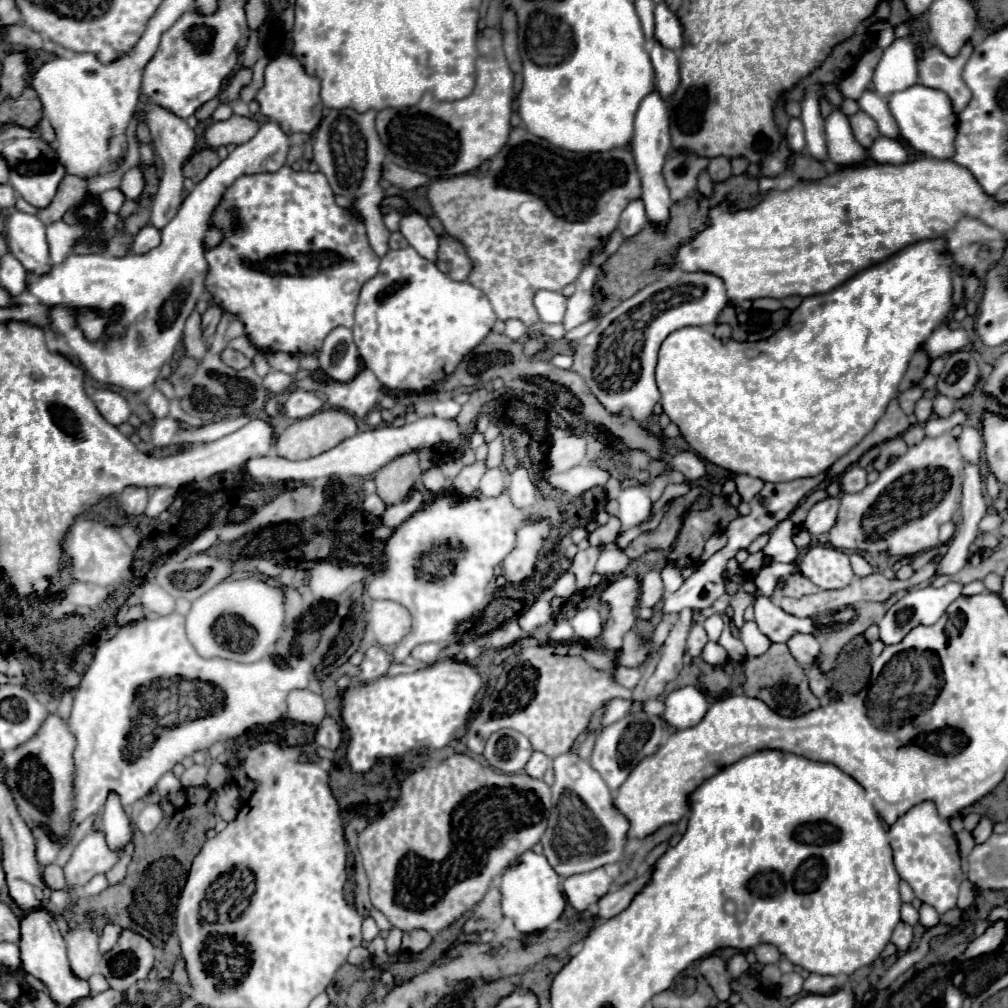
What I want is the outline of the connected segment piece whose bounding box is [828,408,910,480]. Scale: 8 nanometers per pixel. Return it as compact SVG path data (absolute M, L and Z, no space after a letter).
M900 408L888 410L888 412L876 422L876 428L874 428L856 448L852 448L846 456L842 456L836 464L832 464L832 468L828 470L828 480L834 478L834 476L838 476L838 474L842 474L850 464L858 462L858 458L860 458L866 450L870 450L872 446L876 446L876 444L880 444L880 442L886 442L886 440L890 440L890 438L900 436L904 430L908 430L908 426L910 426L908 416L906 416Z

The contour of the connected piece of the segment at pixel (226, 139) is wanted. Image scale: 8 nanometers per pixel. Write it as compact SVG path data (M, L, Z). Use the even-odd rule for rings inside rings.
M234 114L232 118L228 118L224 122L214 122L214 124L206 126L204 140L212 148L228 146L228 144L244 144L258 132L258 128L260 126L256 120Z

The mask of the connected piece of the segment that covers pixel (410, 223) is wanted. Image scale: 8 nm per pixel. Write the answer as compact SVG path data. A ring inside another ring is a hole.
M408 212L400 220L400 232L408 240L408 244L424 258L436 262L436 250L438 250L438 236L428 226L426 218L418 212Z

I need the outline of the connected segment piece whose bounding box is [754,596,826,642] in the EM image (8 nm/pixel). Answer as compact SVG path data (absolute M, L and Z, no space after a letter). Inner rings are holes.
M758 596L754 614L756 614L754 620L756 620L760 632L764 636L768 636L770 642L788 642L796 632L814 634L814 636L826 634L826 630L816 626L814 618L790 616L776 602L772 602L770 598L764 598L764 596Z

